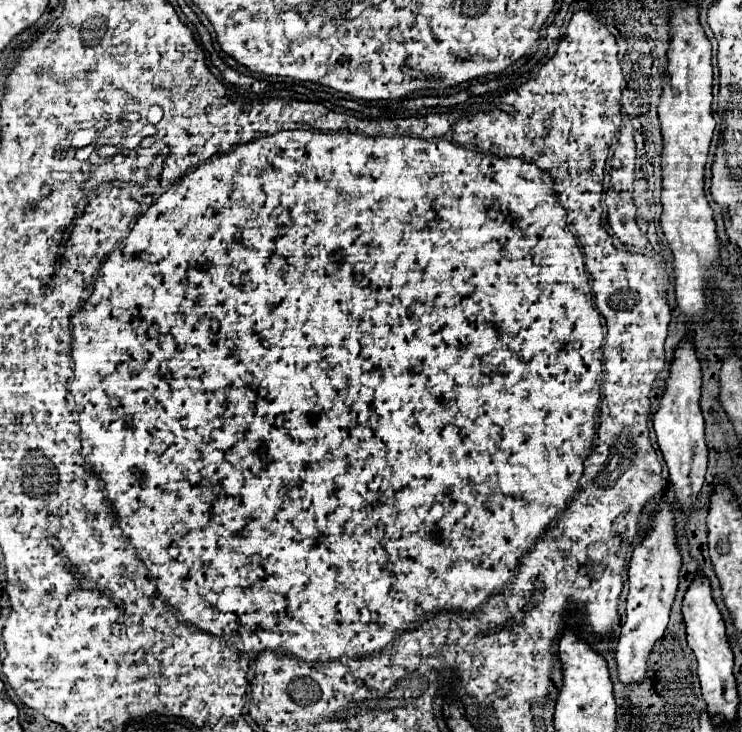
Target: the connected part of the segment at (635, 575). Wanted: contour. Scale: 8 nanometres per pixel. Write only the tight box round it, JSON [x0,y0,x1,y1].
[617,506,681,686]

